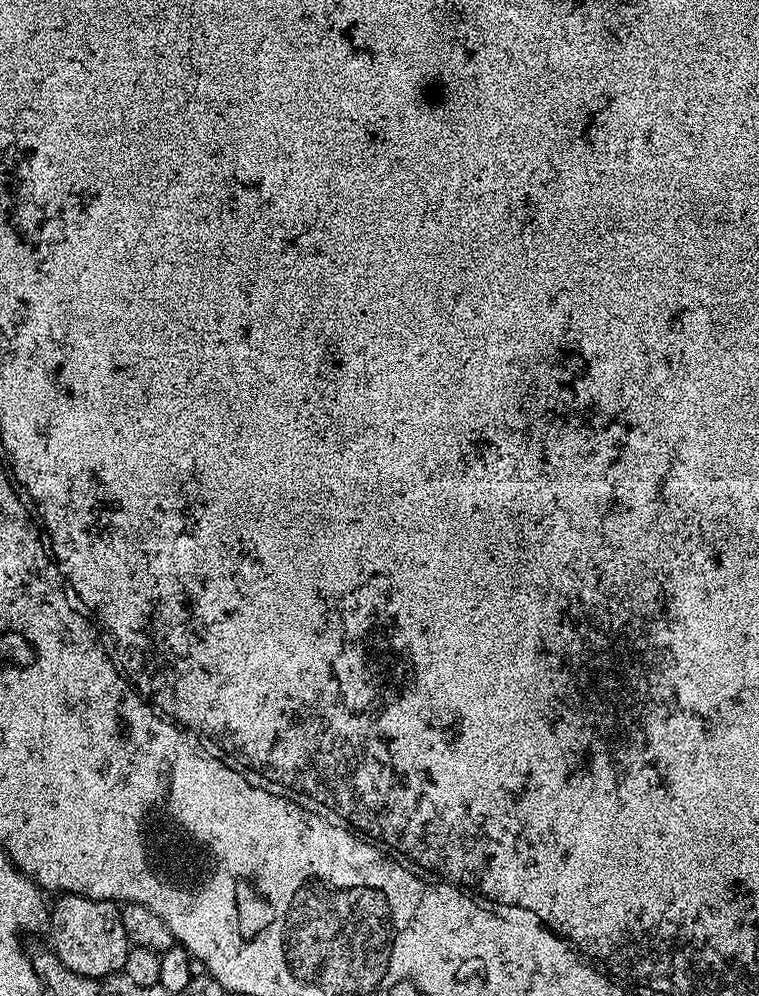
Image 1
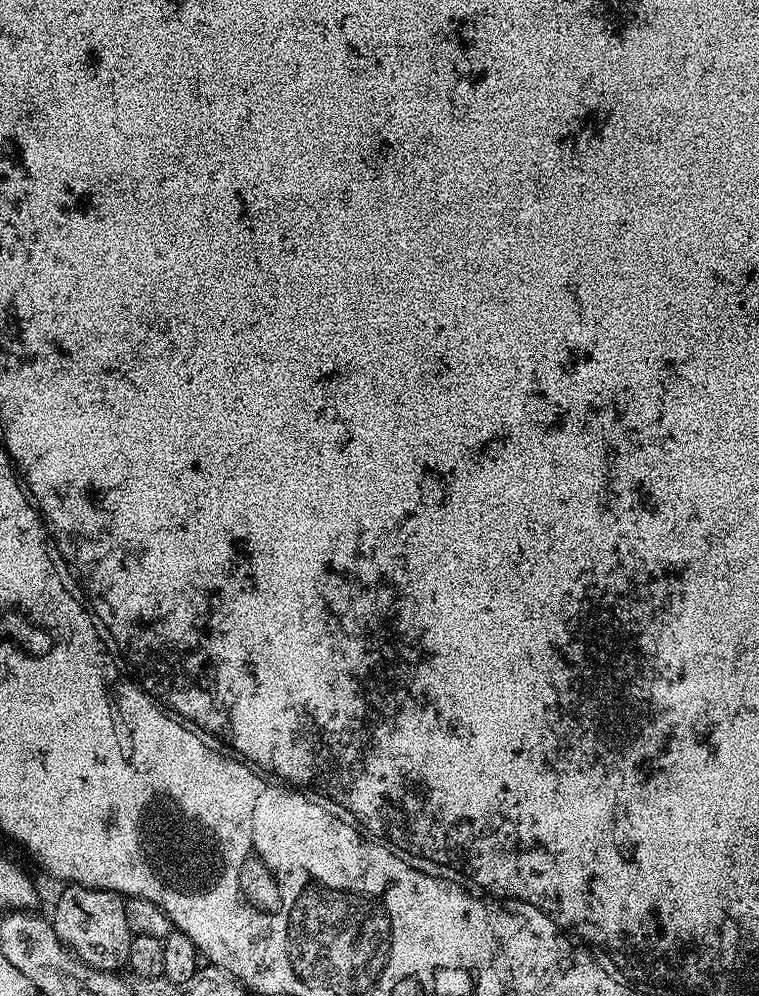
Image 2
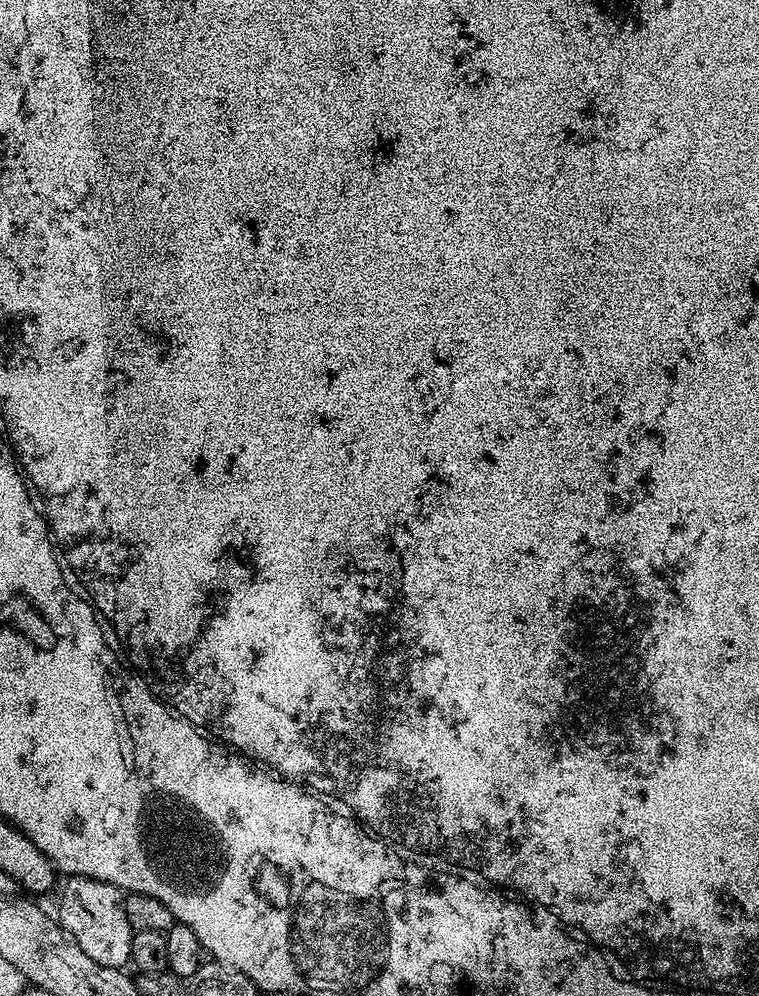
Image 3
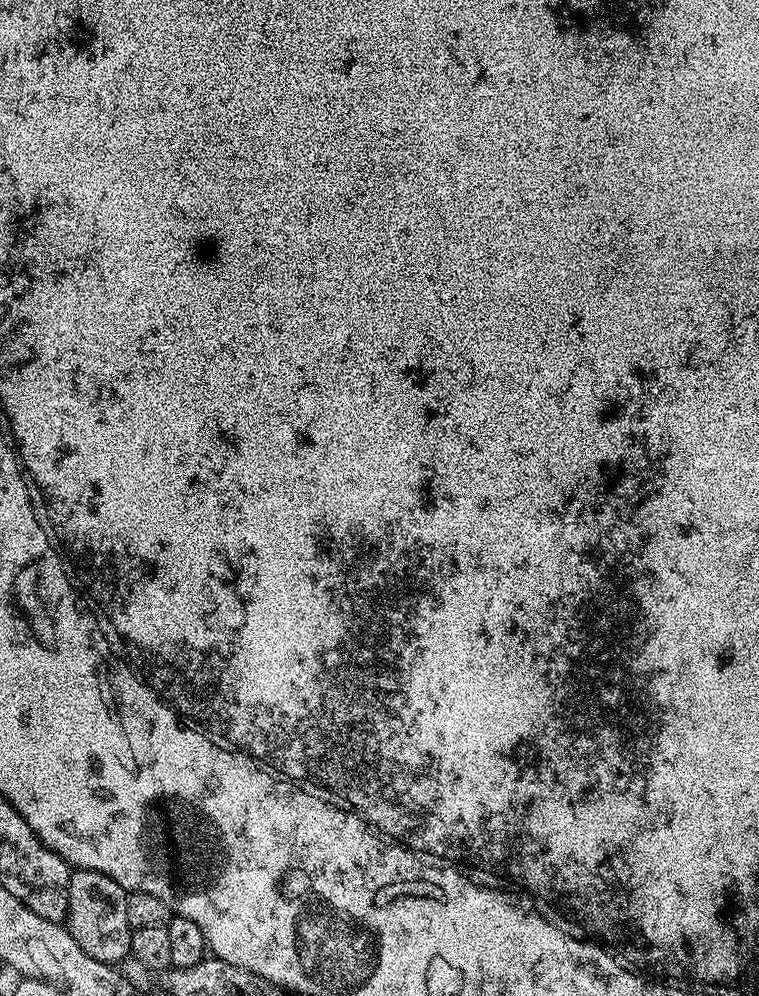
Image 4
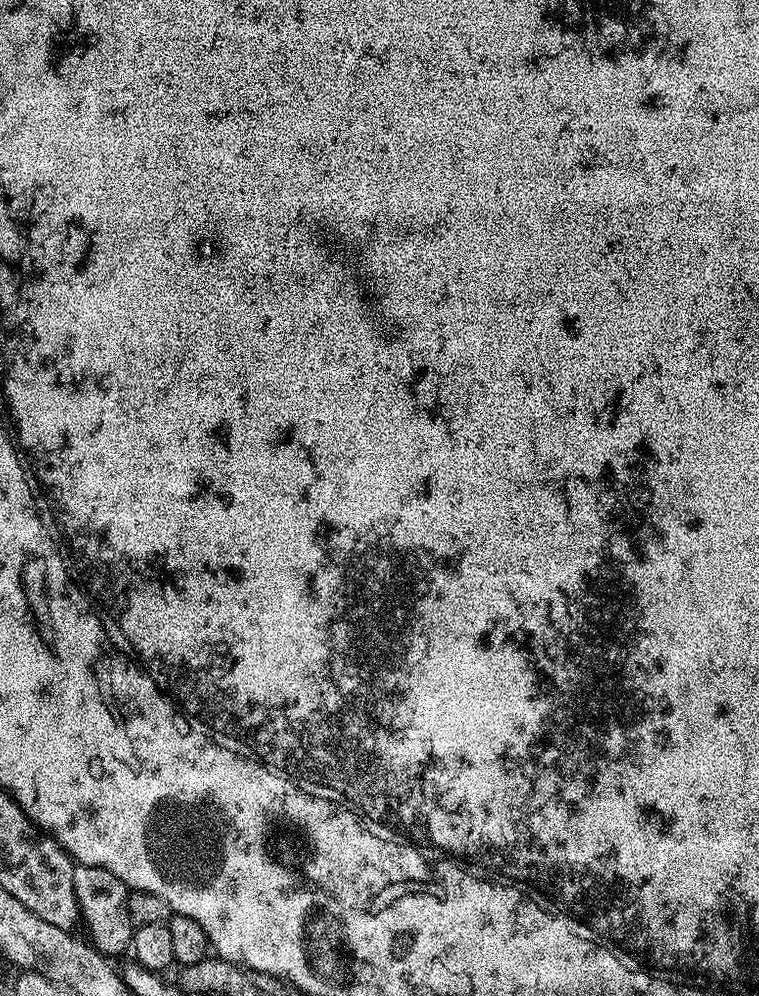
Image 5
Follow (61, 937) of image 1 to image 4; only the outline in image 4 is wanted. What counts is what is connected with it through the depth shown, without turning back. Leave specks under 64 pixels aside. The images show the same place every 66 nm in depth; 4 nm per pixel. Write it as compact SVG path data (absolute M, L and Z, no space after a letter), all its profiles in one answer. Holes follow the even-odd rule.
M77 868L72 872L72 877L68 883L68 918L66 927L78 942L78 946L82 946L82 950L86 950L86 954L90 954L90 958L113 966L119 965L119 960L125 959L127 961L129 959L134 929L132 929L130 922L126 918L127 897L128 892L122 886L118 886L118 882L114 882L114 878L110 878L106 874L98 874L98 870Z

